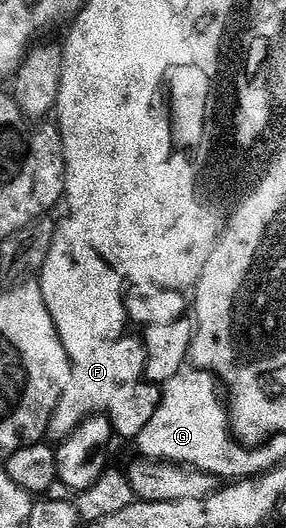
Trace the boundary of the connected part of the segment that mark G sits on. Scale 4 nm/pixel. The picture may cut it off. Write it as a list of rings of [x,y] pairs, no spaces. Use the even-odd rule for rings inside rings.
[[[189,367],[177,373],[169,381],[164,382],[158,409],[149,424],[143,428],[143,431],[135,440],[135,446],[145,457],[143,459],[153,463],[183,466],[201,473],[207,473],[218,479],[227,477],[229,481],[260,476],[265,469],[263,457],[259,454],[259,451],[250,451],[234,437],[228,408],[222,396],[220,399],[219,393],[221,395],[217,379],[204,369]]]

